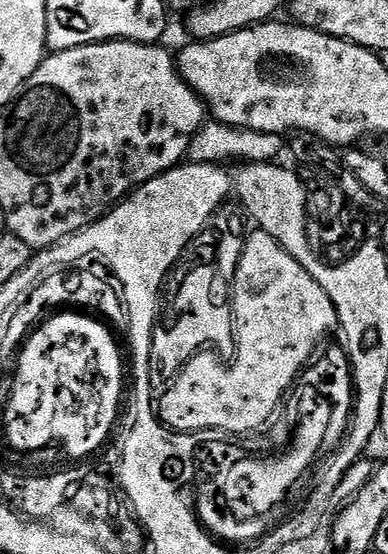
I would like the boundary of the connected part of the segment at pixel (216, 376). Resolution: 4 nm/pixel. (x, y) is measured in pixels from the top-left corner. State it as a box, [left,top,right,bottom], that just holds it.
[163,227,336,434]

